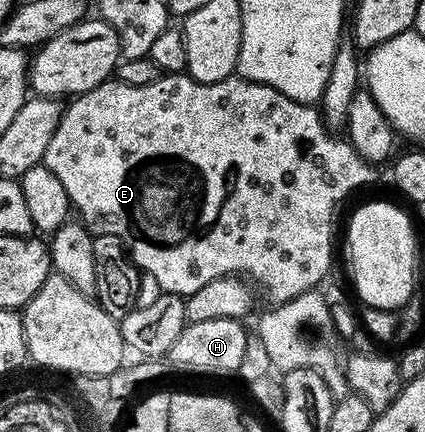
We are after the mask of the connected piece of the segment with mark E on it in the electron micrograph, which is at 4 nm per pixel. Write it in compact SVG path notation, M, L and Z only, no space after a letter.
M186 72L160 75L153 83L148 83L145 87L129 87L129 83L121 83L118 79L108 79L97 87L93 87L93 91L80 93L78 97L74 98L64 108L61 123L57 127L57 131L53 131L53 140L49 143L49 151L45 151L45 155L43 156L43 164L49 167L49 171L53 171L53 175L57 175L57 179L61 179L61 184L65 187L65 191L69 195L74 212L76 214L80 213L83 216L80 217L82 224L86 225L92 234L95 235L117 235L117 239L121 239L123 246L127 248L127 252L131 260L134 261L136 269L142 271L146 276L148 273L160 285L158 288L162 292L176 293L177 296L186 299L192 297L197 291L201 291L201 287L205 287L205 283L220 281L221 278L232 275L246 275L248 278L256 277L263 284L263 289L267 292L268 299L271 300L269 302L275 305L284 304L286 301L293 300L295 296L314 290L316 287L324 284L323 276L331 269L331 244L335 241L335 212L338 211L339 204L354 189L359 189L366 181L373 180L375 171L377 171L376 166L363 159L347 139L343 137L339 138L339 135L336 135L332 130L327 128L327 124L323 121L322 112L315 105L303 105L300 101L289 99L289 95L285 95L273 87L262 85L256 81L247 81L244 77L238 75L232 75L221 79L217 83L209 83L206 85L205 83L195 81L191 77L188 77Z

